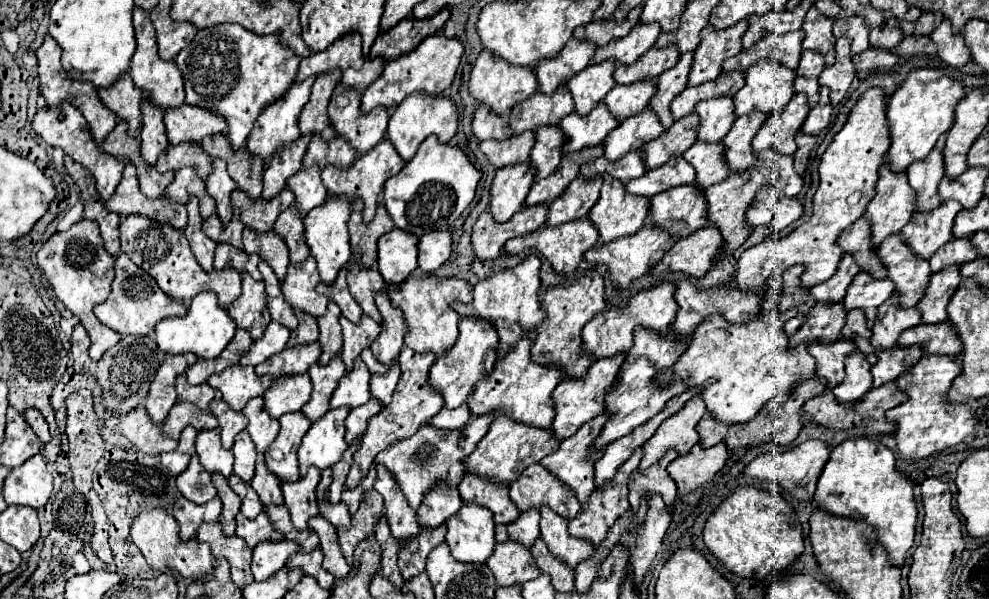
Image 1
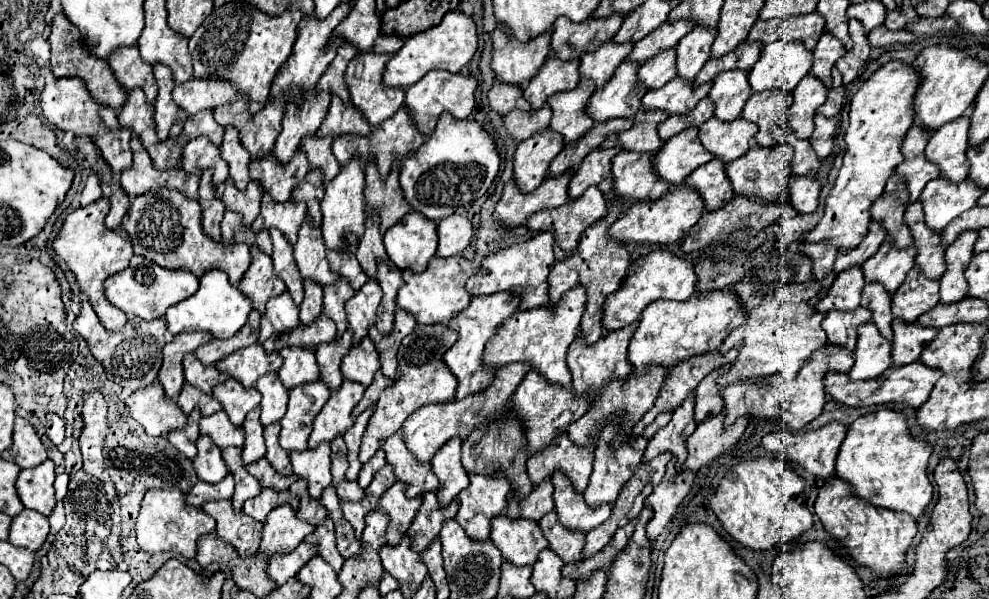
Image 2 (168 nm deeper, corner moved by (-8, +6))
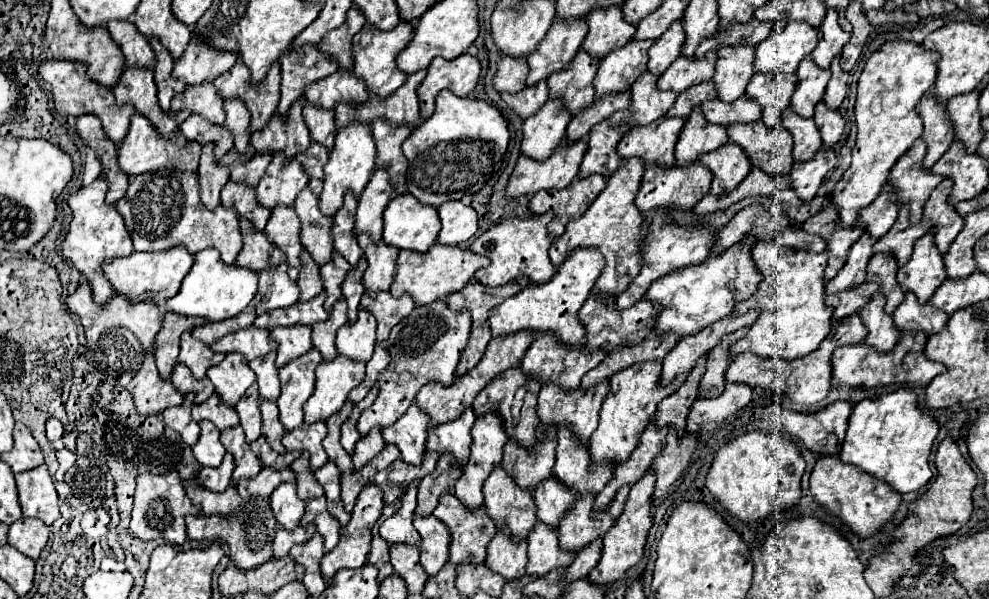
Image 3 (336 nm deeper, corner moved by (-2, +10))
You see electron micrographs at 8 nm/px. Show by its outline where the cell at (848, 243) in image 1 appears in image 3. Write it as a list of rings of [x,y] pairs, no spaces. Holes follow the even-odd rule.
[[[916,139],[914,145],[900,157],[900,161],[892,167],[892,173],[890,173],[890,179],[888,183],[896,189],[896,195],[900,199],[900,205],[910,205],[910,221],[912,223],[918,223],[922,219],[922,209],[924,209],[924,203],[928,201],[930,193],[934,191],[934,187],[944,179],[942,175],[934,175],[930,169],[924,169],[922,163],[924,163],[924,157],[926,157],[926,141],[924,139]]]

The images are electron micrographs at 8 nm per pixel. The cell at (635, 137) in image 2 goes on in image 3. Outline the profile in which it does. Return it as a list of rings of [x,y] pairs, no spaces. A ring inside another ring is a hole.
[[[644,71],[642,77],[638,77],[638,81],[632,85],[632,105],[630,105],[630,109],[618,111],[618,113],[614,115],[614,121],[616,121],[616,123],[628,123],[628,125],[632,125],[632,127],[638,127],[638,125],[654,123],[656,119],[664,117],[664,115],[668,113],[670,105],[674,103],[676,93],[674,93],[674,91],[660,91],[658,85],[656,85],[656,81],[658,81],[658,75],[654,75],[654,73],[650,73],[650,71]]]

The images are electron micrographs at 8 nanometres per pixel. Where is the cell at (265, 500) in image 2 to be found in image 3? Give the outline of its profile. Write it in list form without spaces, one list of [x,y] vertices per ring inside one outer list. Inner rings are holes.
[[[262,467],[262,471],[252,477],[252,479],[240,479],[238,481],[238,493],[244,501],[248,501],[252,495],[260,497],[270,497],[270,493],[282,483],[282,481],[294,481],[296,473],[286,467],[286,469],[272,469],[272,467]]]

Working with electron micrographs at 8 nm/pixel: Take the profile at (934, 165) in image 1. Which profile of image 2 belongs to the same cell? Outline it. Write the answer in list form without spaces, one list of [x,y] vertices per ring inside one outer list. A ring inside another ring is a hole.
[[[960,117],[948,125],[942,125],[942,129],[930,137],[924,151],[926,159],[938,165],[940,175],[950,183],[960,183],[968,175],[968,125],[968,117]]]

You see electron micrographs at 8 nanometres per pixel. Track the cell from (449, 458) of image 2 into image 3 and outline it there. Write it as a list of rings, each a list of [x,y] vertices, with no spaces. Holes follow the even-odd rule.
[[[470,407],[454,421],[428,427],[426,447],[440,455],[450,453],[454,459],[458,459],[464,465],[470,455],[470,443],[472,443],[470,429],[472,429],[474,421],[476,421],[474,409]]]

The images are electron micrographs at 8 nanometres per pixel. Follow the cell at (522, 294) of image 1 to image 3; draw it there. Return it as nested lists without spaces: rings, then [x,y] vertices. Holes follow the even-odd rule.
[[[552,213],[534,215],[534,217],[508,217],[496,225],[492,225],[480,237],[476,237],[470,245],[470,249],[478,255],[490,257],[492,263],[484,269],[478,269],[474,279],[480,281],[482,285],[490,285],[490,287],[504,285],[504,283],[508,283],[520,275],[528,277],[530,283],[548,281],[556,273],[556,269],[548,257],[548,249],[552,245],[552,239],[546,231],[546,225],[550,221],[552,221]]]

